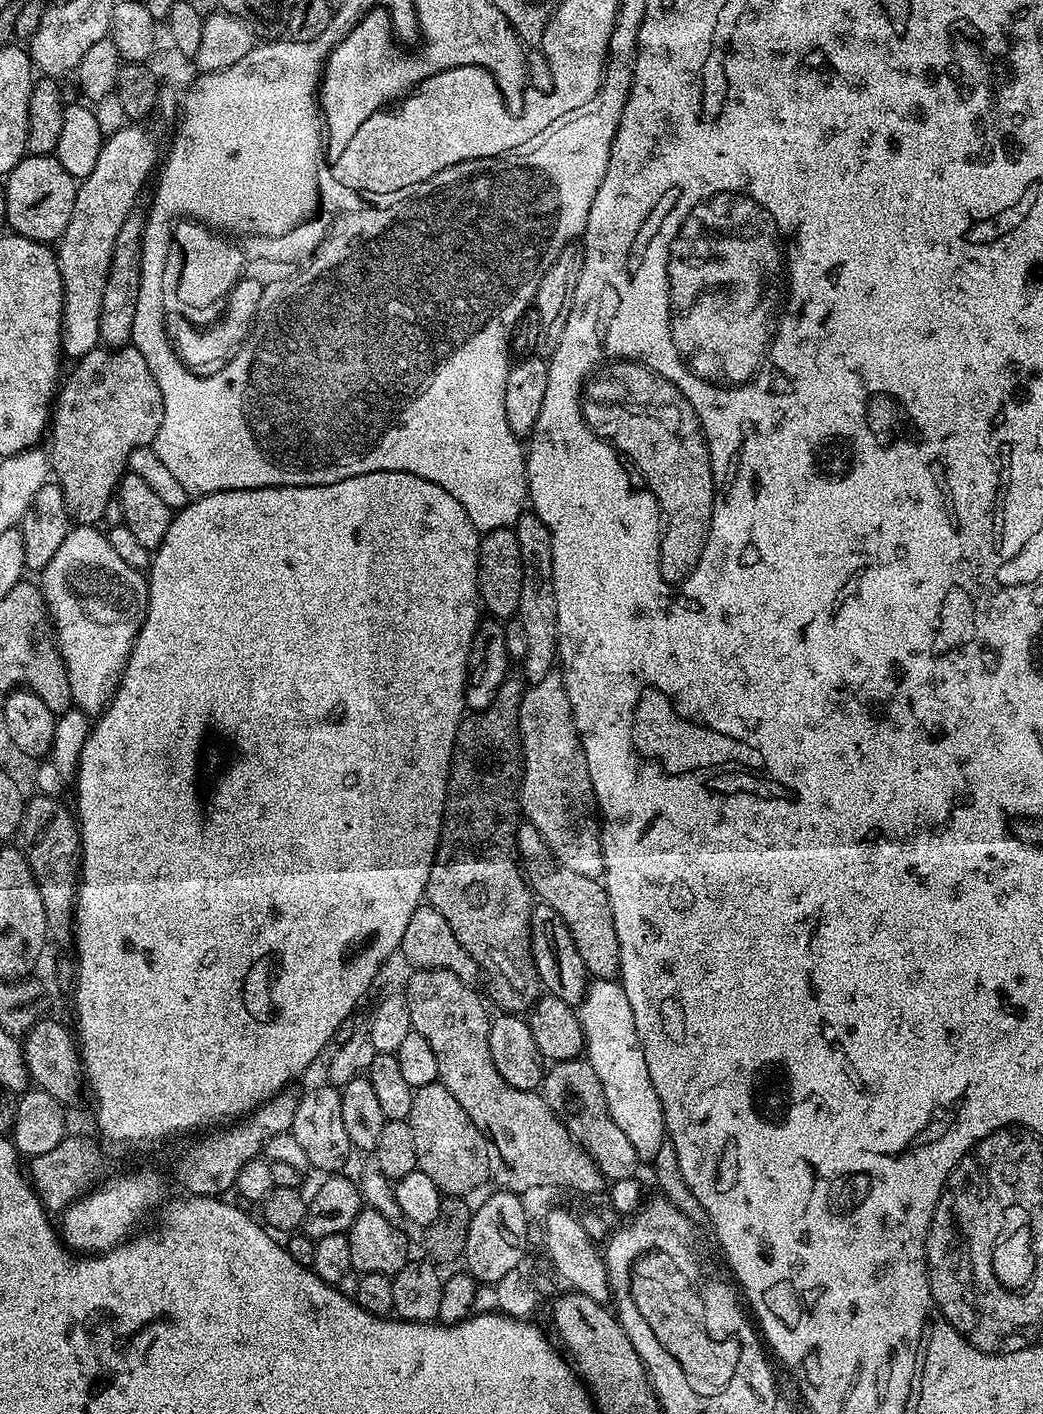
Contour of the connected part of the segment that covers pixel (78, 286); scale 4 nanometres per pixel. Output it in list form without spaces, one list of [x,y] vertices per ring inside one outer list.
[[[125,126],[105,139],[98,163],[85,180],[79,181],[70,226],[55,249],[58,270],[64,287],[64,309],[60,323],[60,350],[65,357],[90,354],[100,344],[98,318],[102,314],[102,294],[106,294],[106,274],[114,250],[114,238],[122,222],[137,207],[136,199],[158,164],[156,140],[144,126]]]

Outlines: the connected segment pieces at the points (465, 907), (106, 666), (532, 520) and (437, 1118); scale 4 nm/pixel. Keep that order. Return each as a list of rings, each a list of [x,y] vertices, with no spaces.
[[[509,675],[502,682],[494,702],[481,712],[465,715],[452,747],[452,764],[448,768],[448,799],[444,802],[444,824],[436,857],[430,866],[427,903],[431,904],[454,930],[466,954],[478,962],[485,977],[492,979],[492,1000],[508,1014],[524,1014],[542,995],[540,975],[532,957],[530,918],[534,893],[516,851],[516,829],[522,823],[520,779],[524,777],[524,750],[520,747],[520,703],[526,684],[519,675]]]
[[[76,526],[66,534],[62,546],[54,558],[39,573],[38,587],[46,605],[46,612],[54,621],[54,639],[60,650],[60,657],[70,678],[70,694],[73,705],[87,714],[99,714],[112,701],[124,664],[136,636],[144,626],[148,613],[148,581],[143,571],[128,565],[128,560],[100,533],[96,526]]]
[[[526,512],[514,525],[522,559],[522,596],[516,618],[525,627],[526,658],[520,662],[523,677],[537,684],[555,667],[557,653],[557,596],[553,594],[553,544],[548,527],[532,512]]]
[[[437,1082],[435,1084],[427,1084],[424,1087],[420,1087],[414,1090],[414,1101],[413,1105],[410,1108],[410,1114],[408,1115],[407,1121],[411,1126],[411,1133],[413,1135],[414,1148],[415,1148],[415,1156],[416,1156],[416,1164],[417,1171],[420,1171],[429,1178],[433,1179],[434,1184],[438,1186],[443,1195],[458,1198],[464,1195],[467,1195],[468,1191],[470,1191],[483,1177],[484,1179],[487,1177],[489,1173],[490,1167],[488,1168],[488,1152],[490,1156],[490,1148],[487,1143],[485,1137],[481,1134],[476,1126],[474,1126],[474,1122],[471,1121],[470,1116],[466,1114],[466,1110],[463,1110],[462,1106],[459,1105],[457,1101],[455,1101],[454,1096],[450,1094],[448,1090],[443,1086],[443,1084]]]

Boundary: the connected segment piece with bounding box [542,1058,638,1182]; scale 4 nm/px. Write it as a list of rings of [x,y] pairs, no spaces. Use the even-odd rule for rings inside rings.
[[[587,1059],[555,1061],[544,1073],[542,1095],[550,1110],[566,1126],[573,1140],[590,1154],[605,1181],[611,1182],[637,1175],[638,1157],[634,1146],[615,1125],[614,1118],[608,1112],[606,1098],[602,1094],[602,1082],[598,1082],[598,1074],[594,1074]]]

